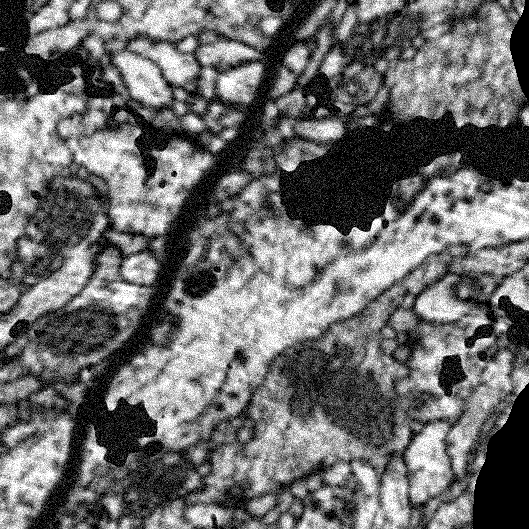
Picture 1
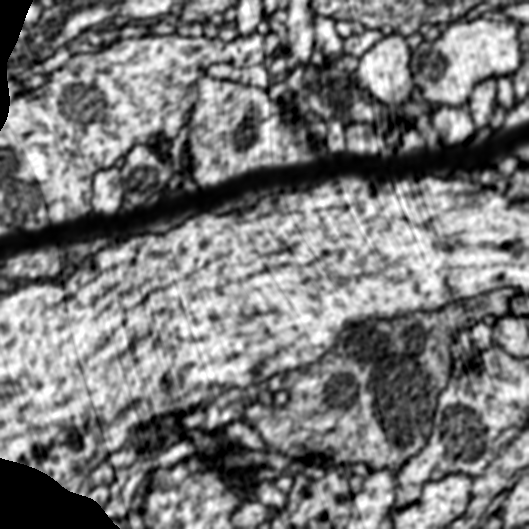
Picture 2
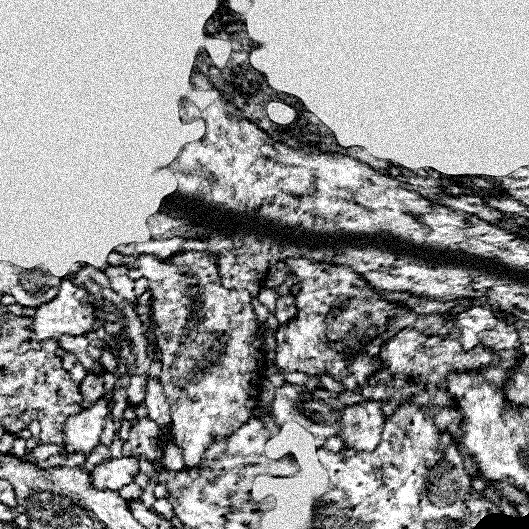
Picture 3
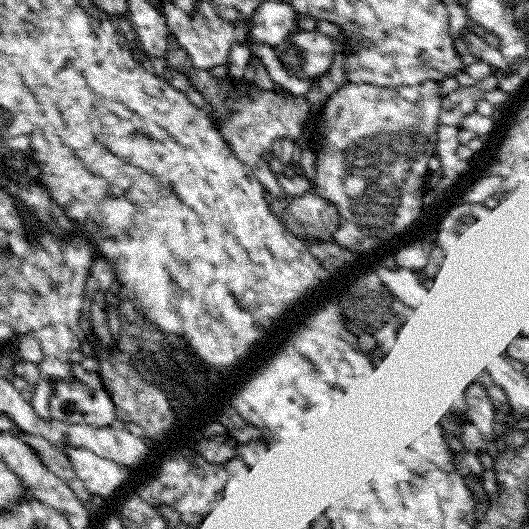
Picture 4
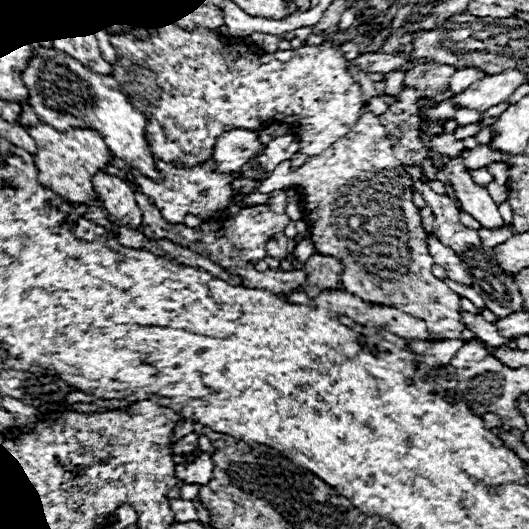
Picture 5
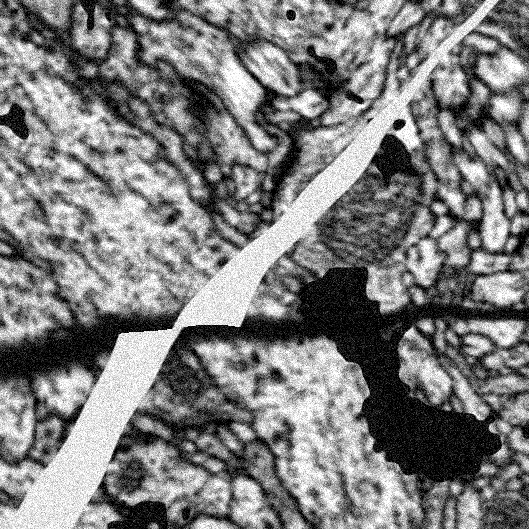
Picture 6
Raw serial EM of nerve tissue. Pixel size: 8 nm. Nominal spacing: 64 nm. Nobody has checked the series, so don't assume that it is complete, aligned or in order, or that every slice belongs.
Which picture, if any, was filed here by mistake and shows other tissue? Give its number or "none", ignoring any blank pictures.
none

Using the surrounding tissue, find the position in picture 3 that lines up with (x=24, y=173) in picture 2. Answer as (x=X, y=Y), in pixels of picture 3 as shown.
(x=425, y=503)

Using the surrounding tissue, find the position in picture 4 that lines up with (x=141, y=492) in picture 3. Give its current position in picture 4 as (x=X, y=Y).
(x=499, y=88)

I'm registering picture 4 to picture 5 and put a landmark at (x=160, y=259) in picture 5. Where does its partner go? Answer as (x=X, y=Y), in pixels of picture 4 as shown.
(x=171, y=93)

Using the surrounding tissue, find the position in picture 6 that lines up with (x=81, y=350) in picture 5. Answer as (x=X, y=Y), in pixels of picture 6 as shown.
(x=5, y=181)

